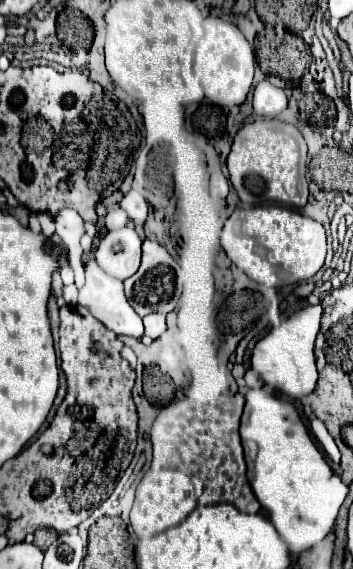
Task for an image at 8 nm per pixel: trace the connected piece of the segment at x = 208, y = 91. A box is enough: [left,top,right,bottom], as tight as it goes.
[195,17,255,105]

